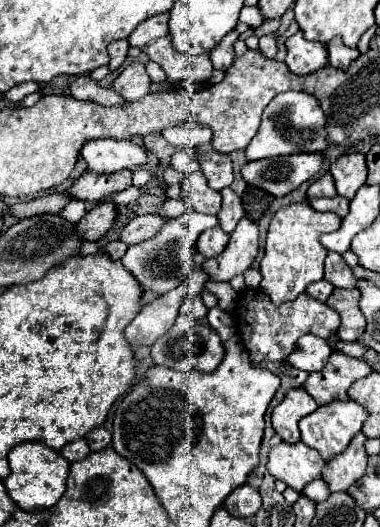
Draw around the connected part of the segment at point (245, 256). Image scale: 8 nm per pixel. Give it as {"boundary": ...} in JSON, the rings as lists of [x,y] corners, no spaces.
{"boundary":[[[248,217],[240,219],[238,227],[230,233],[226,249],[218,257],[204,261],[202,269],[212,281],[230,281],[232,277],[242,275],[258,255],[258,237],[258,225]]]}

